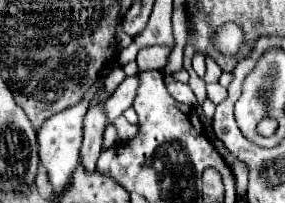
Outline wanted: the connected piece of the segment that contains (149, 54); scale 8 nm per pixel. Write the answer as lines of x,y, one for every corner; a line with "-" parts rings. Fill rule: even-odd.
153,45
153,47
141,49
139,55
137,55
137,67
139,67
139,73
151,71
151,69
163,71
163,67
167,65
169,53
171,53
171,49
169,49
167,45

